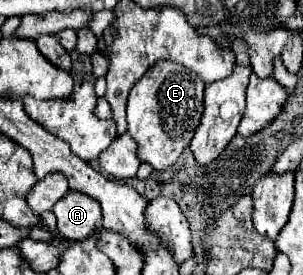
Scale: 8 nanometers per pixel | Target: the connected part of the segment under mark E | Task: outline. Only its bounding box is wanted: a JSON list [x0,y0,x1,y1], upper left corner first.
[127,61,203,171]

